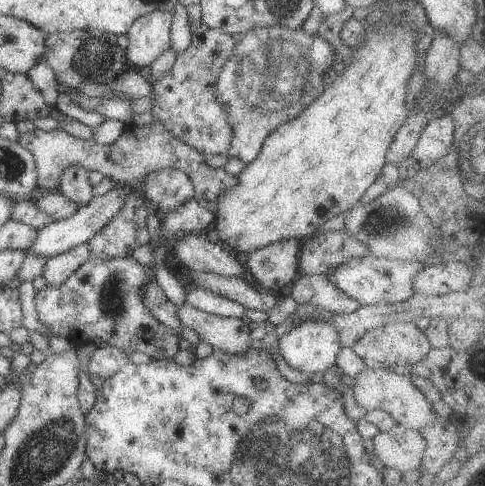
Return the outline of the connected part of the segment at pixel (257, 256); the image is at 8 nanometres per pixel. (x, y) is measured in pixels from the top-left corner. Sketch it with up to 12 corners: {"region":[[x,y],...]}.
{"region":[[302,241],[250,253],[247,269],[278,295],[299,271]]}

